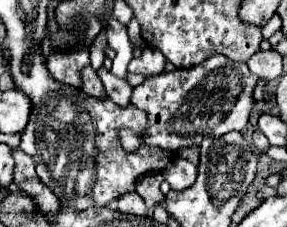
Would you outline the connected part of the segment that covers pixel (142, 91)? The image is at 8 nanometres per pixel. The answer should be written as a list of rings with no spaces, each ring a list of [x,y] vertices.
[[[215,54],[193,68],[145,78],[143,84],[133,88],[131,96],[131,104],[143,110],[149,120],[147,130],[143,130],[143,142],[153,148],[177,152],[181,148],[201,146],[205,136],[245,130],[253,110],[253,86],[257,80],[247,64],[231,62],[223,54]]]

